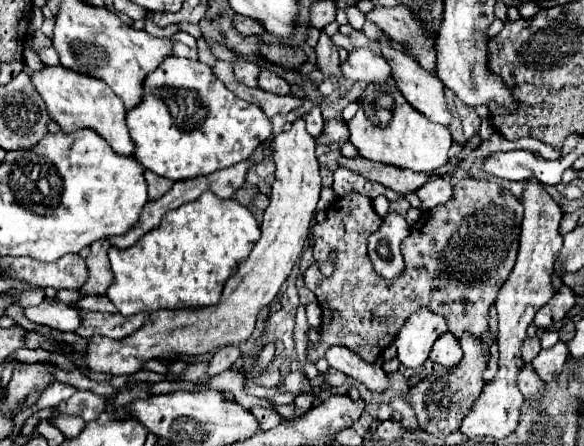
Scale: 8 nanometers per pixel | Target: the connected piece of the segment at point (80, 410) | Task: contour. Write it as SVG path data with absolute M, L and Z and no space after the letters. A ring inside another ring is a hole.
M79 390L69 400L59 404L57 414L79 414L79 416L85 416L85 420L93 420L103 408L105 408L103 396L97 396L87 390Z

